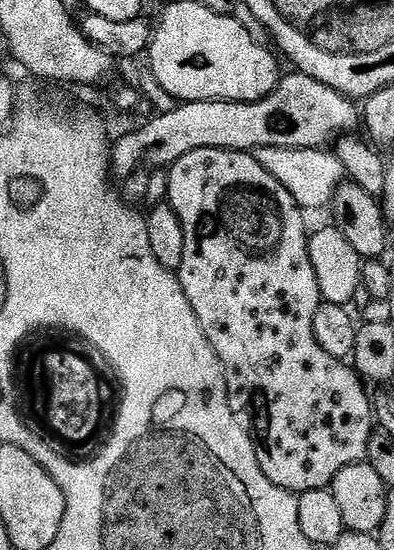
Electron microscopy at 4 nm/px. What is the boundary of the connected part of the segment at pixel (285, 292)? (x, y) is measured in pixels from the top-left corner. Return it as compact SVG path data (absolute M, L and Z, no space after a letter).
M200 149L199 151L191 151L187 155L183 155L183 159L179 159L175 164L169 166L167 176L169 176L169 198L167 198L167 204L177 213L179 221L182 223L183 238L185 242L183 261L179 270L181 286L187 295L187 303L191 303L191 311L195 311L195 319L199 319L199 327L203 327L203 335L207 335L207 339L211 343L215 355L221 360L221 366L225 372L227 387L229 388L230 394L237 395L237 393L241 393L242 407L253 416L251 433L255 438L257 458L259 459L259 467L263 467L263 475L267 475L267 479L271 479L271 483L283 487L288 493L294 495L300 495L307 491L315 491L316 489L330 488L335 479L335 475L339 475L339 471L343 471L343 467L351 467L355 463L366 460L367 447L375 432L375 405L372 400L369 402L369 393L365 390L368 389L366 382L362 381L352 364L335 359L335 355L327 355L327 351L323 351L323 347L319 347L319 343L315 339L315 311L319 311L319 307L322 305L323 300L319 291L319 283L316 282L315 267L312 266L312 261L309 258L310 234L308 232L305 233L306 214L303 212L301 206L295 203L295 199L289 194L287 187L283 187L283 183L279 183L274 177L267 175L267 171L263 171L263 167L257 162L256 156L249 151L238 151L236 149Z

